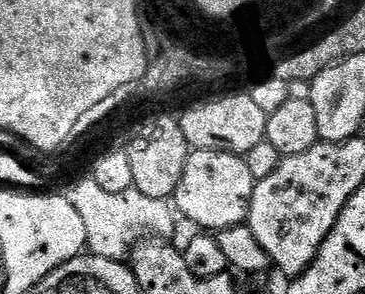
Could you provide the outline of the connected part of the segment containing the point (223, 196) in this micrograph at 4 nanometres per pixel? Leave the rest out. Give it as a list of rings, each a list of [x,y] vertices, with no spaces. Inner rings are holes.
[[[192,149],[187,156],[181,184],[177,184],[175,189],[173,206],[180,215],[183,213],[189,221],[196,222],[207,232],[242,226],[247,220],[256,181],[240,155],[220,150]]]

